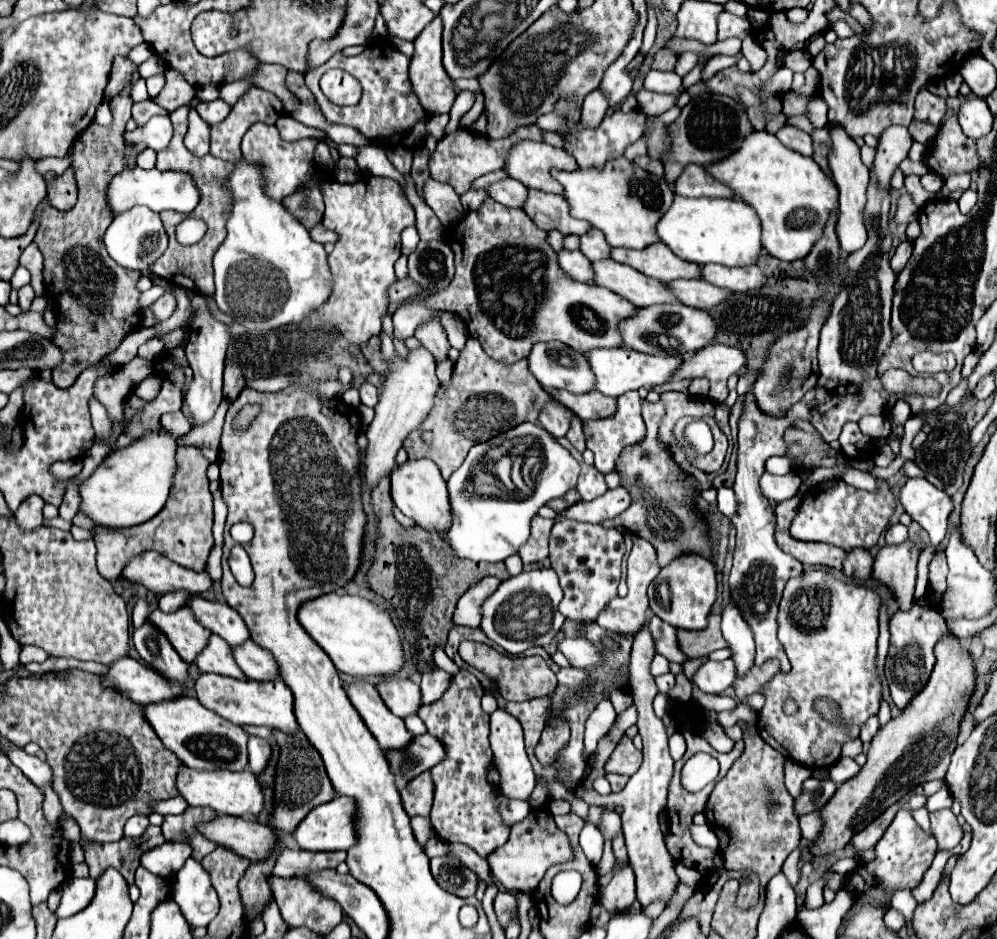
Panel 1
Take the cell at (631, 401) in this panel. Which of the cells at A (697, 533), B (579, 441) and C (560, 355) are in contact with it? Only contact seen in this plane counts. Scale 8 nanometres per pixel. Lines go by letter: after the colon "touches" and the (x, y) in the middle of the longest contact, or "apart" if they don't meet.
A: touches (637, 442)
B: touches (584, 434)
C: apart

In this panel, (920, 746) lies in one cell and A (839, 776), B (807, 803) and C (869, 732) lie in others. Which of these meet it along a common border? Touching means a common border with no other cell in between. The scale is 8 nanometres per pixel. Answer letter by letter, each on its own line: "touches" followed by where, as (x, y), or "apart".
A: touches (851, 778)
B: touches (829, 798)
C: touches (875, 735)

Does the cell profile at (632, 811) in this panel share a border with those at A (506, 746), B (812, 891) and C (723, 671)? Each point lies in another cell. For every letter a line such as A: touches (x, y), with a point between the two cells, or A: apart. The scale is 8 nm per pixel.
A: apart
B: apart
C: apart

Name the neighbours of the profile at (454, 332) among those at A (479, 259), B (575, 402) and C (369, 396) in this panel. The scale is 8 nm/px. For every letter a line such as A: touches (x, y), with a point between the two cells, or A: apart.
A: touches (459, 318)
B: apart
C: apart

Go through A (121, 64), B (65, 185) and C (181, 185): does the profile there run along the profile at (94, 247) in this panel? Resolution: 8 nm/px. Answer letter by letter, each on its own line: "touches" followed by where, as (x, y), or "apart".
A: touches (120, 88)
B: touches (76, 193)
C: touches (105, 190)

